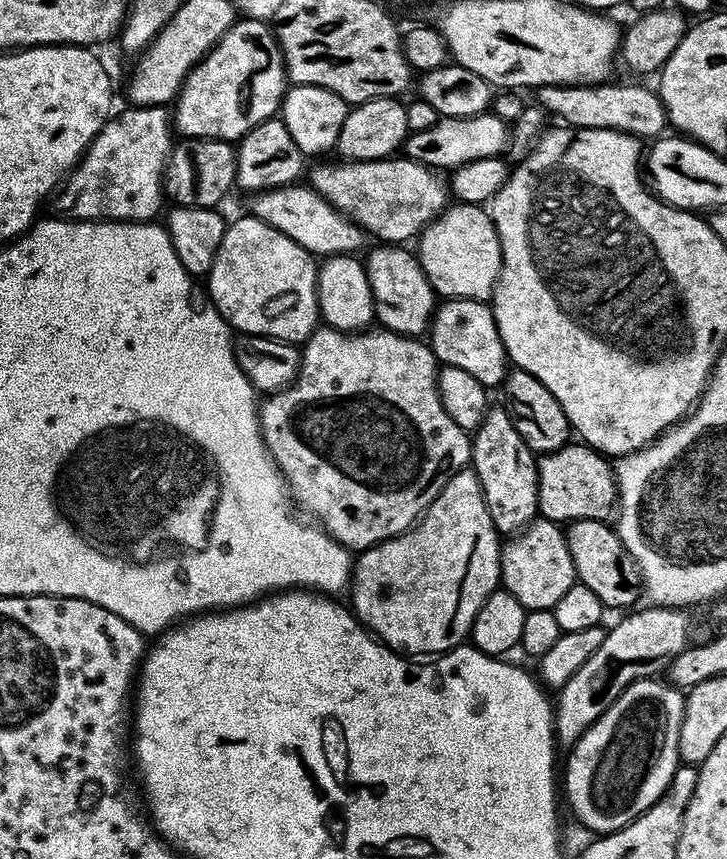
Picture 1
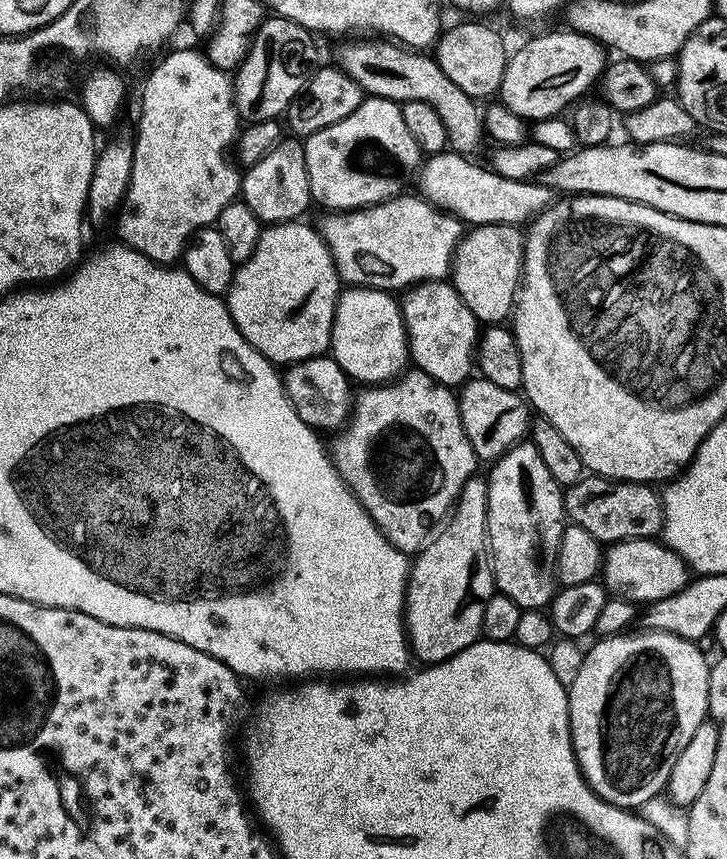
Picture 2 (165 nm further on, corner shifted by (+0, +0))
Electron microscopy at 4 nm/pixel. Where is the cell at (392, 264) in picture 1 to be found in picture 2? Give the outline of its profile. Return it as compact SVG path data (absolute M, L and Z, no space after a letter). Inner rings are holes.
M442 280L418 284L403 293L402 307L411 363L419 371L430 374L436 383L453 390L473 379L482 325L466 302L462 302L456 285Z

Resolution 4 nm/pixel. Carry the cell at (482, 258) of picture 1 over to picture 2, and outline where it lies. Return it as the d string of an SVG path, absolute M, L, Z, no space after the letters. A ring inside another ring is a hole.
M516 226L473 227L456 247L450 280L481 325L500 326L513 315L524 274L526 236L520 231Z

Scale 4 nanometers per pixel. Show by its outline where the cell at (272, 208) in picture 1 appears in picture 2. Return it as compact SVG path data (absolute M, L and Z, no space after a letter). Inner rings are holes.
M405 194L373 208L357 208L354 212L328 212L318 223L320 237L336 260L341 281L353 288L377 288L379 292L403 293L431 280L447 281L456 259L456 247L466 235L461 221L419 195Z

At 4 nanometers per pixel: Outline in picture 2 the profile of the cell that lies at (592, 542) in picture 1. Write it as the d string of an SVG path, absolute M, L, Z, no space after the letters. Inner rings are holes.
M659 539L627 540L611 545L604 553L602 584L617 600L628 600L637 606L651 606L666 598L674 598L674 594L686 590L689 582L687 562Z

